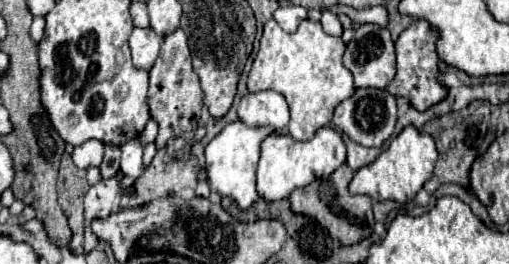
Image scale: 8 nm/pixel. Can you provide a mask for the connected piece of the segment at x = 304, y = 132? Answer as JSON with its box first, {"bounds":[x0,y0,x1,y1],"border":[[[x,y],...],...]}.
{"bounds":[248,19,354,141],"border":[[[272,19],[264,25],[260,49],[254,57],[248,91],[274,89],[282,93],[290,105],[288,133],[298,141],[308,141],[318,127],[330,123],[334,107],[354,93],[352,73],[342,65],[344,41],[328,35],[318,21],[304,19],[296,33],[286,33]]]}

